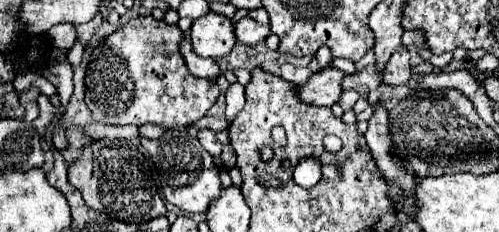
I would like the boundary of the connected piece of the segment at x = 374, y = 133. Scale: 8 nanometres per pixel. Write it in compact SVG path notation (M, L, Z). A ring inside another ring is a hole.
M382 104L374 106L374 114L368 122L368 132L364 134L370 154L374 156L378 168L386 174L388 180L396 182L400 192L400 200L402 200L402 212L408 214L408 206L404 202L404 190L410 190L410 186L416 186L416 178L408 176L408 174L400 174L400 170L396 170L394 158L390 156L390 134L388 134L388 110Z

